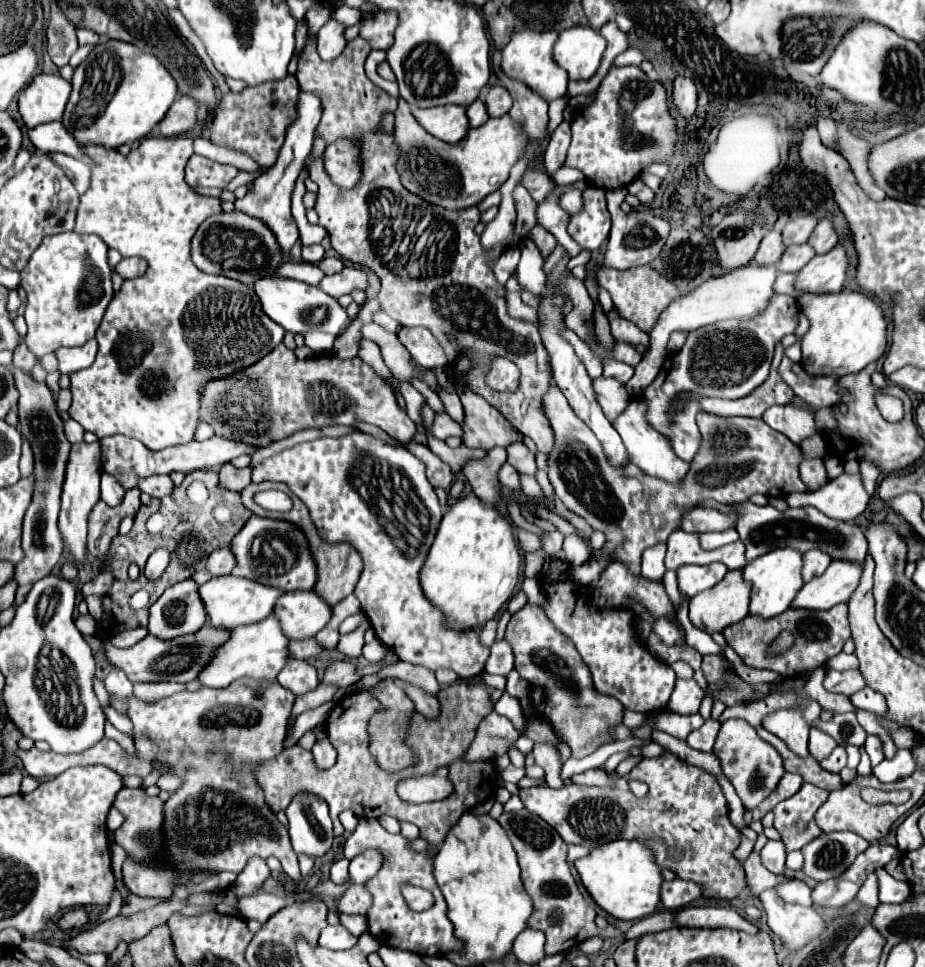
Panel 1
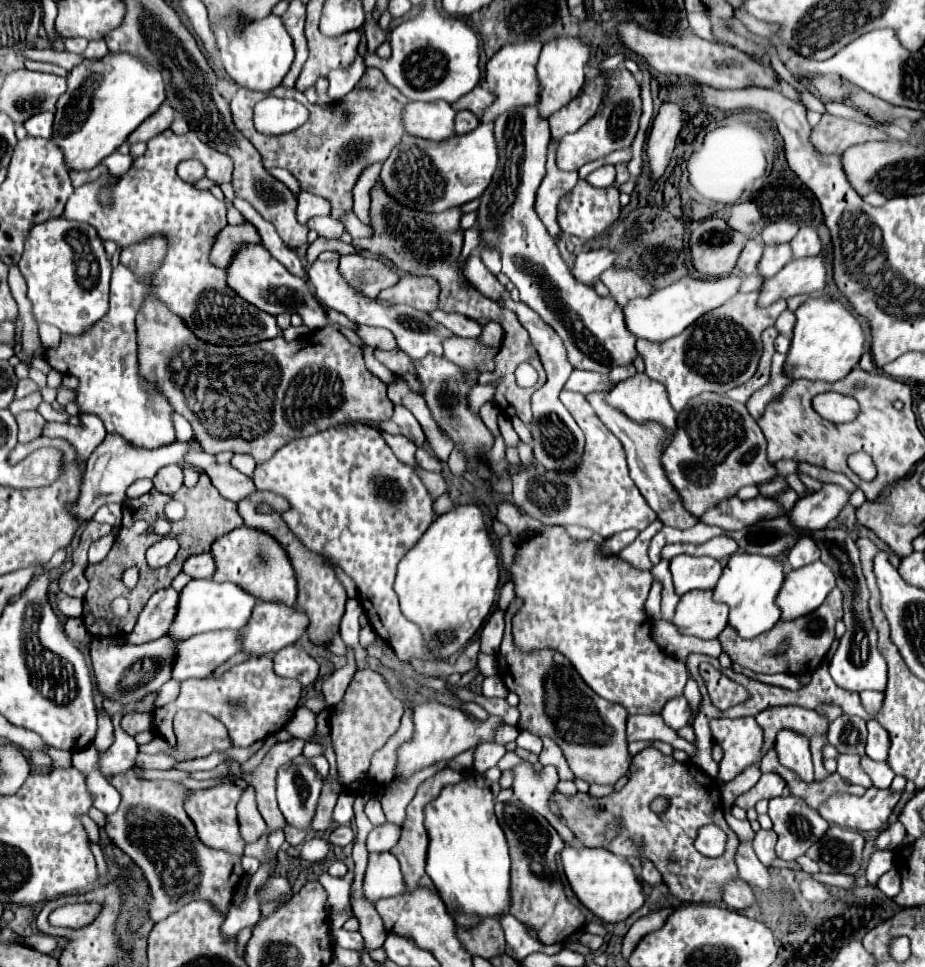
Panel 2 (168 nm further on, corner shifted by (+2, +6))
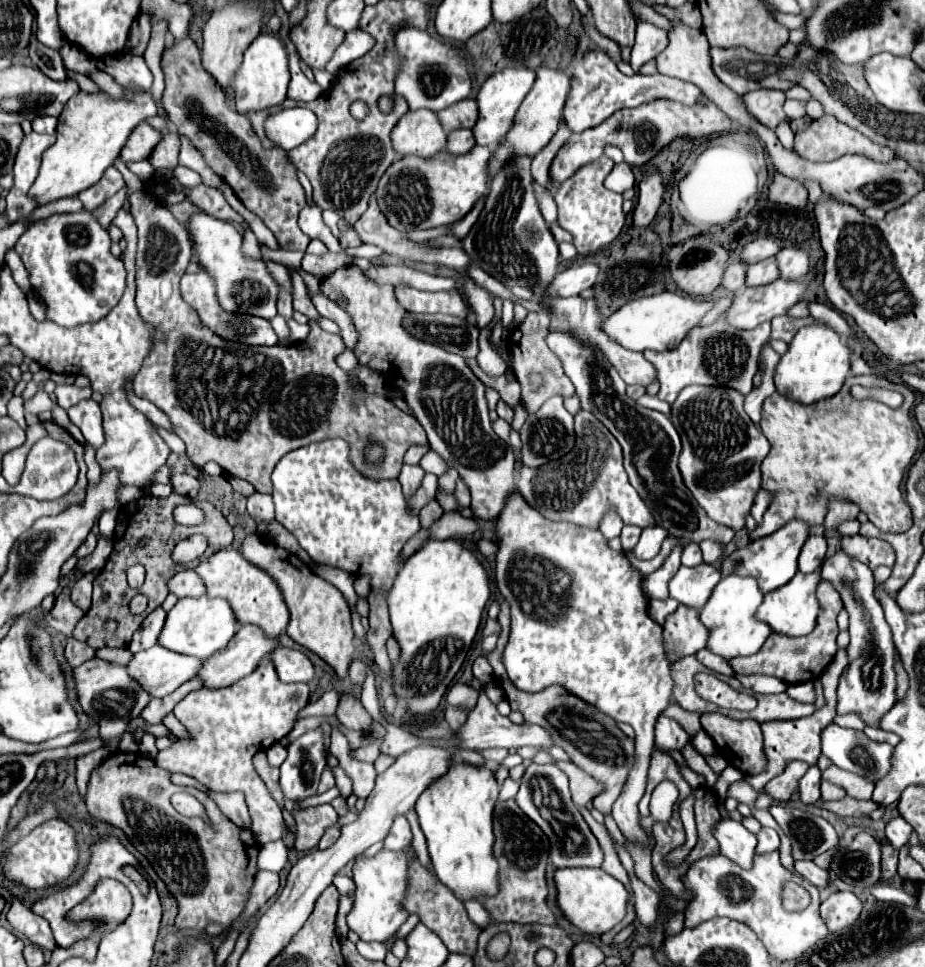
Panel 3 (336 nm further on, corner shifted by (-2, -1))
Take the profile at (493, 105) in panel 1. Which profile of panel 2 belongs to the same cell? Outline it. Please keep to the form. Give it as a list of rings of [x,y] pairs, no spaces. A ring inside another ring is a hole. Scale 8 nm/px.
[[[477,86],[477,88],[473,88],[473,92],[461,96],[461,100],[457,100],[457,104],[453,104],[453,108],[455,108],[455,112],[469,110],[469,112],[473,112],[475,116],[481,118],[483,110],[485,110],[491,102],[493,102],[491,92],[489,92],[485,86]]]

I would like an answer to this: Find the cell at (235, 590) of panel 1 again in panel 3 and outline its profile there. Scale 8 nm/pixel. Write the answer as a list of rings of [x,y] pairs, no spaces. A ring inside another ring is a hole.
[[[207,595],[197,599],[185,597],[179,599],[177,605],[167,613],[165,627],[159,635],[159,645],[163,645],[169,651],[179,651],[193,657],[209,657],[215,651],[223,649],[237,629],[237,617],[225,599],[211,599]]]

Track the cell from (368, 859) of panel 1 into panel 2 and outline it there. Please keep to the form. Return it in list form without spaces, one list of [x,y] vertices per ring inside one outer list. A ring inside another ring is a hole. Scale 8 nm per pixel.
[[[393,822],[375,826],[369,832],[369,838],[367,838],[367,850],[369,852],[387,852],[387,850],[391,850],[399,840],[399,832],[401,832],[401,828],[395,826]]]

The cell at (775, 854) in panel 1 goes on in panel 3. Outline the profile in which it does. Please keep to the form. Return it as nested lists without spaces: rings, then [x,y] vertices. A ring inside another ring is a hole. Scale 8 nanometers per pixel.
[[[763,827],[759,833],[757,833],[757,853],[763,855],[763,853],[771,853],[771,851],[777,851],[779,849],[779,833],[775,829],[769,829],[769,827]]]

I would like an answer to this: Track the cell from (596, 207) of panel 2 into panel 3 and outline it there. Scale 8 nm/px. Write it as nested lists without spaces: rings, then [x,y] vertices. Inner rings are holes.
[[[601,157],[577,171],[573,179],[561,183],[555,195],[557,211],[559,211],[559,225],[573,235],[573,245],[577,247],[577,253],[595,253],[601,247],[607,247],[623,229],[625,225],[625,213],[621,209],[623,197],[619,193],[607,191],[603,187],[603,179],[613,169],[613,161],[609,157]]]

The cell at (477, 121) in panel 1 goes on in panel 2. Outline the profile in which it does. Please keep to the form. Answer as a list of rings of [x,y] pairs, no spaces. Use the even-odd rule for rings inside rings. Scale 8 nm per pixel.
[[[459,112],[455,116],[455,134],[465,134],[465,132],[471,132],[473,128],[477,128],[479,124],[479,118],[473,116],[471,112]]]

